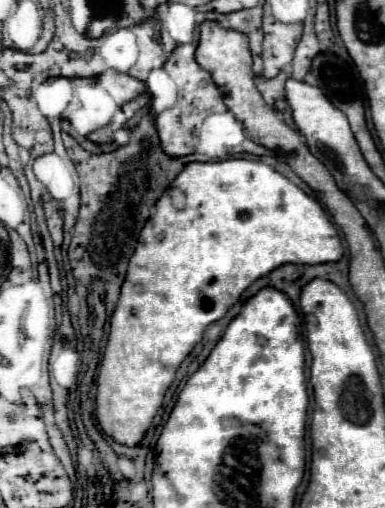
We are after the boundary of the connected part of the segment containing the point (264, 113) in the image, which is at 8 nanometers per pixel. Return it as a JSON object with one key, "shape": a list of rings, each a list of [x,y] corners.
{"shape":[[[203,21],[201,39],[199,39],[195,57],[197,57],[197,63],[213,75],[213,81],[217,83],[227,109],[239,121],[243,121],[245,129],[249,131],[249,137],[255,143],[269,147],[269,133],[279,133],[279,135],[273,135],[275,137],[273,145],[277,145],[283,153],[295,153],[299,149],[301,141],[299,139],[295,141],[295,133],[291,133],[291,127],[281,121],[281,113],[277,113],[275,109],[269,109],[255,87],[253,59],[251,59],[251,51],[249,51],[249,41],[243,33],[227,31],[223,27],[219,27],[219,23],[215,23],[215,21]]]}

